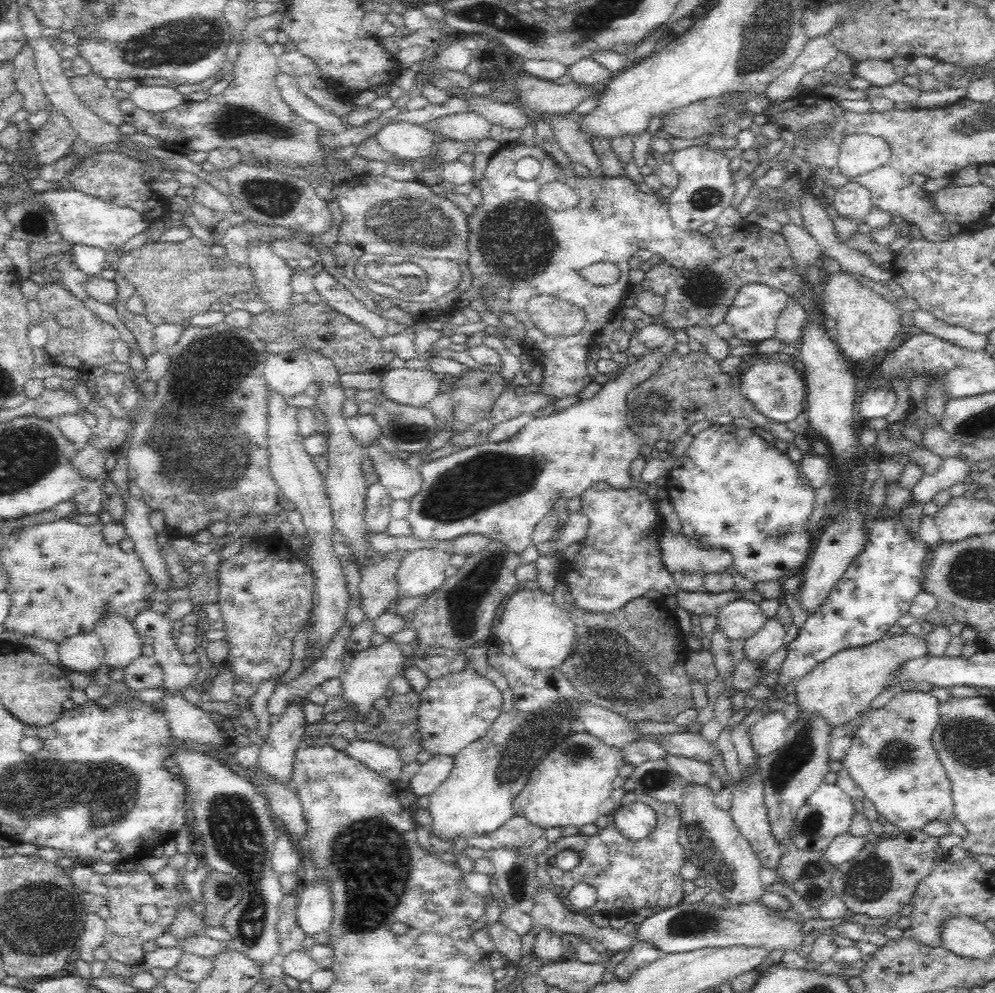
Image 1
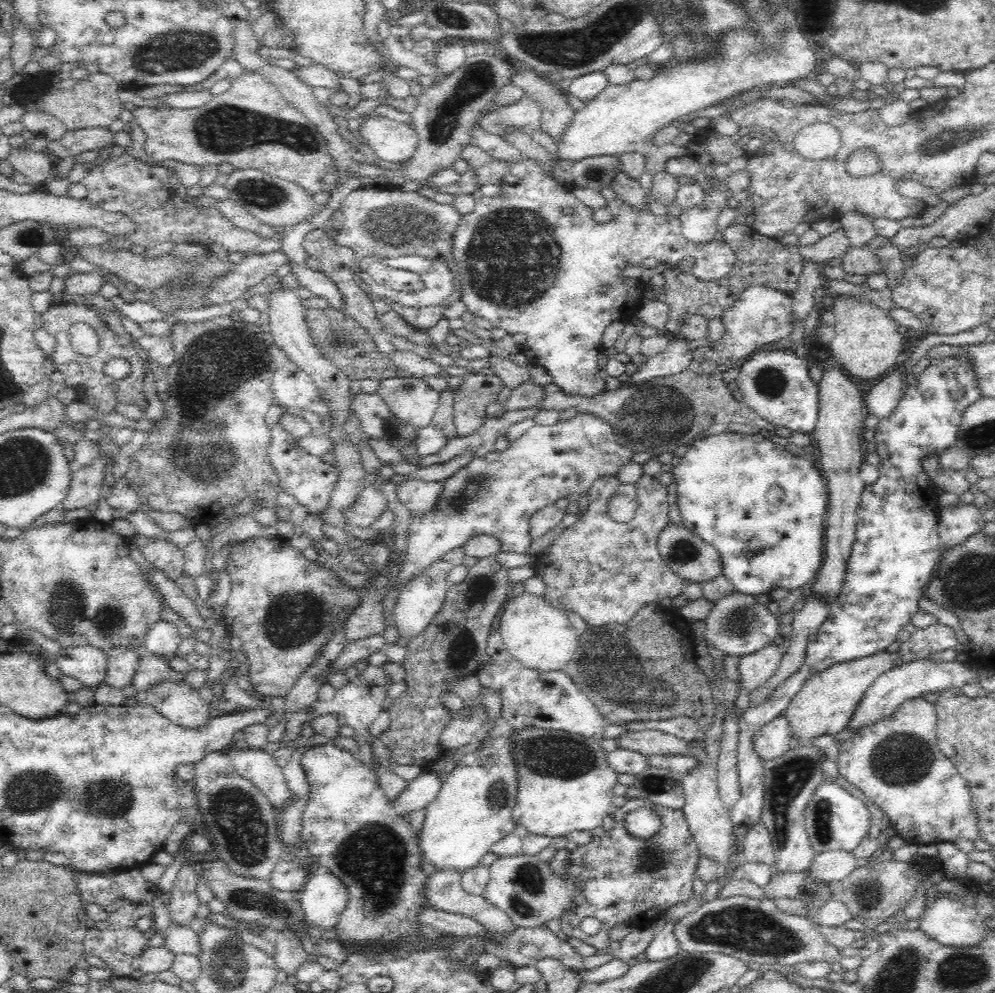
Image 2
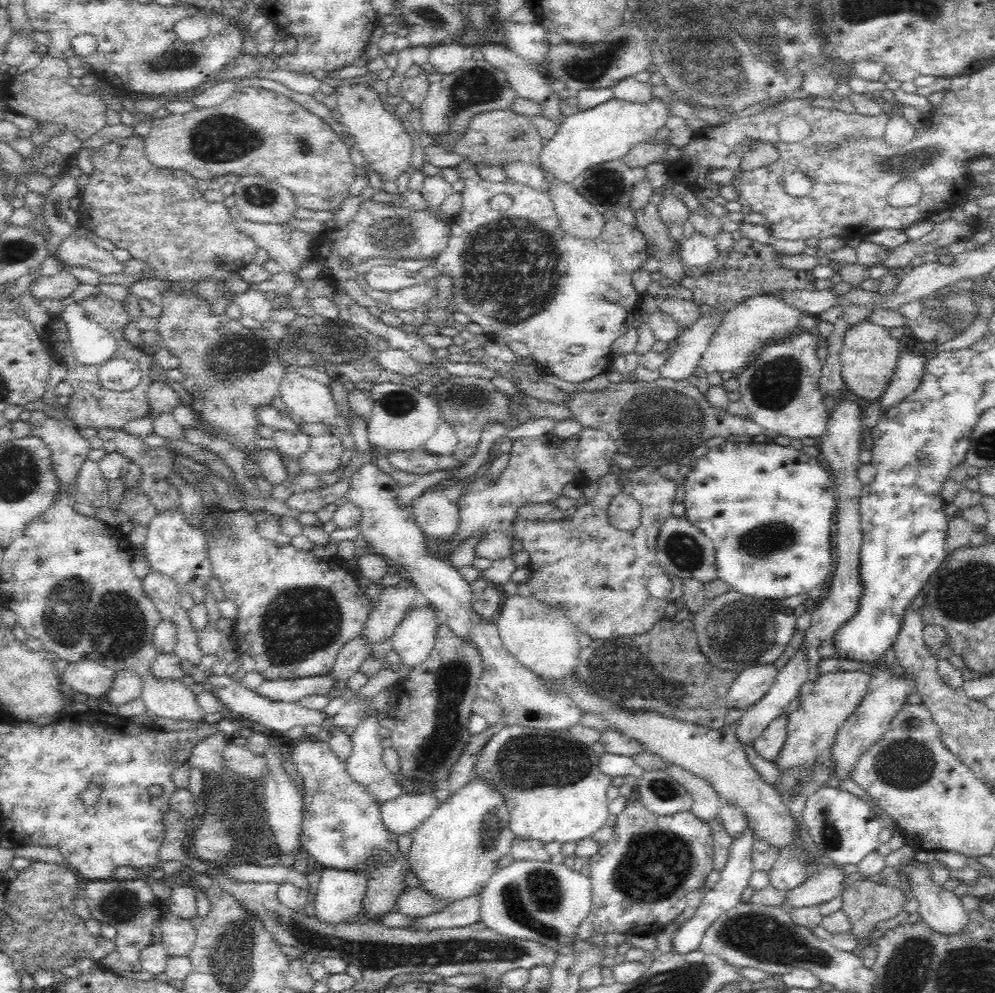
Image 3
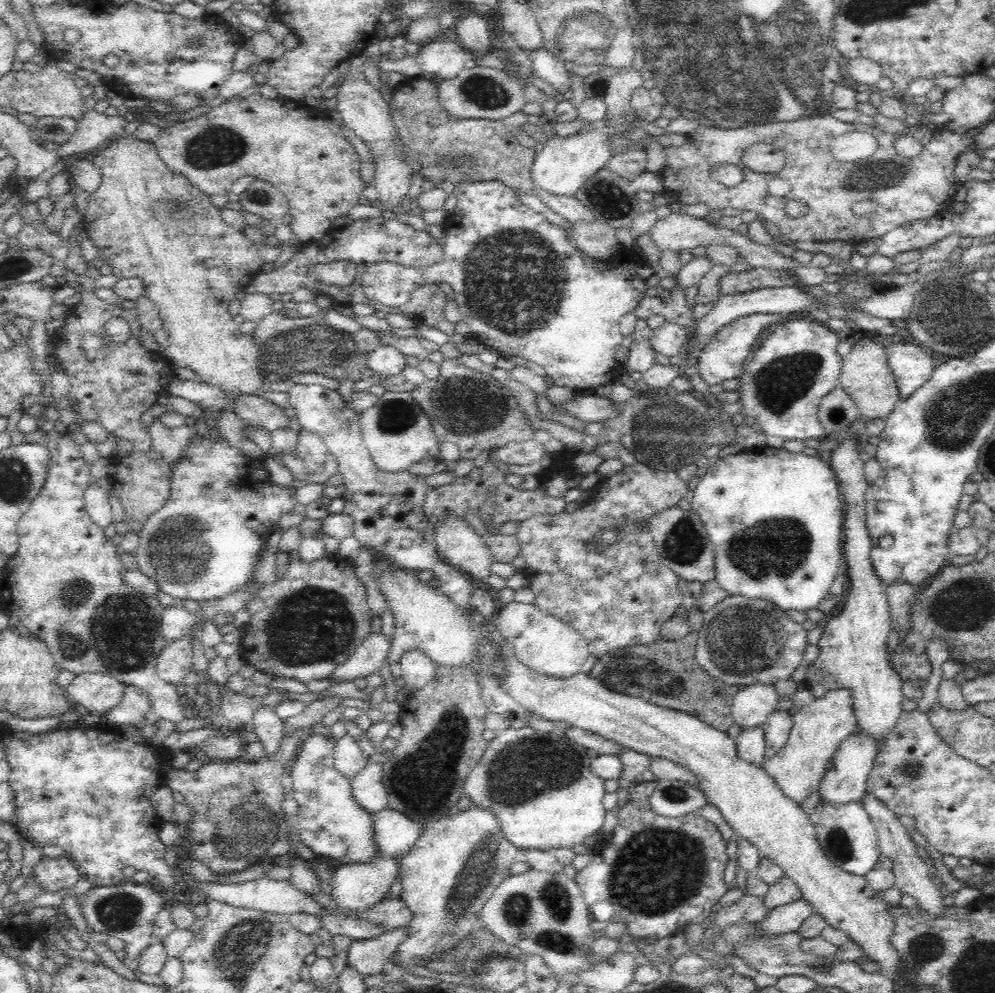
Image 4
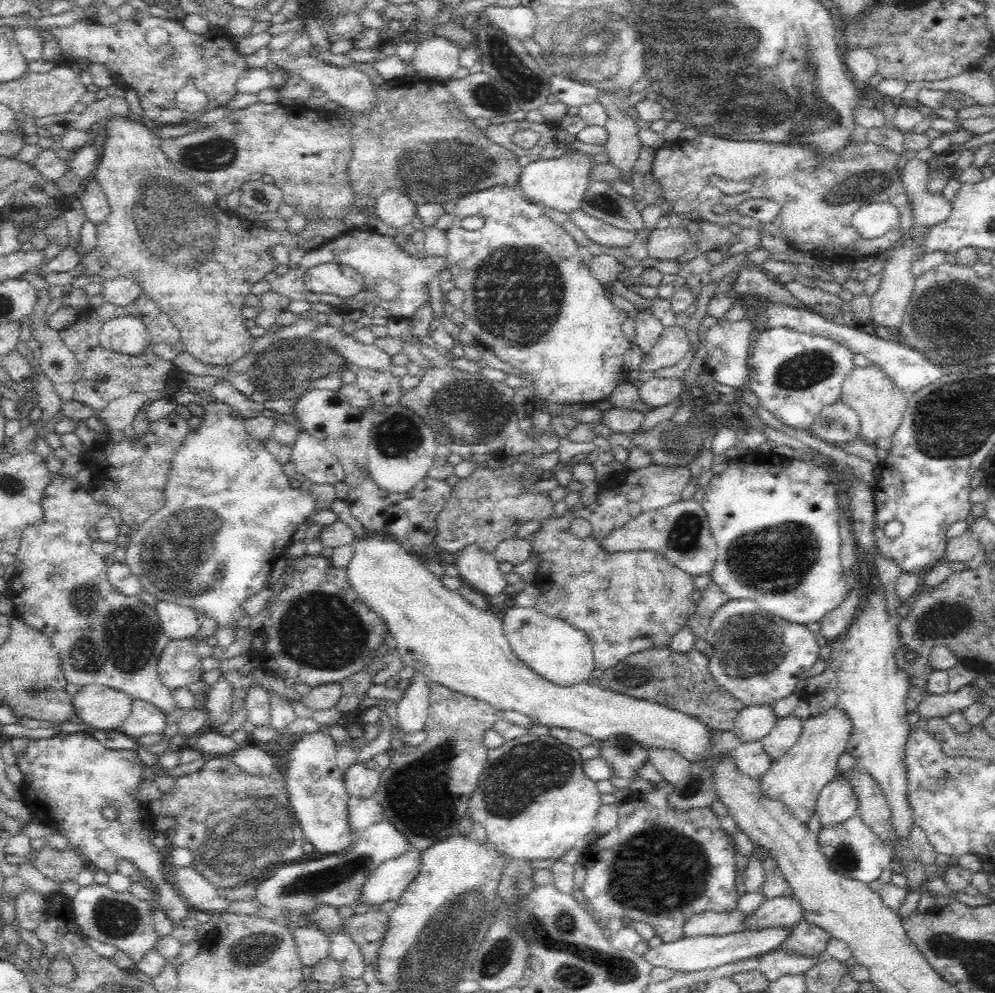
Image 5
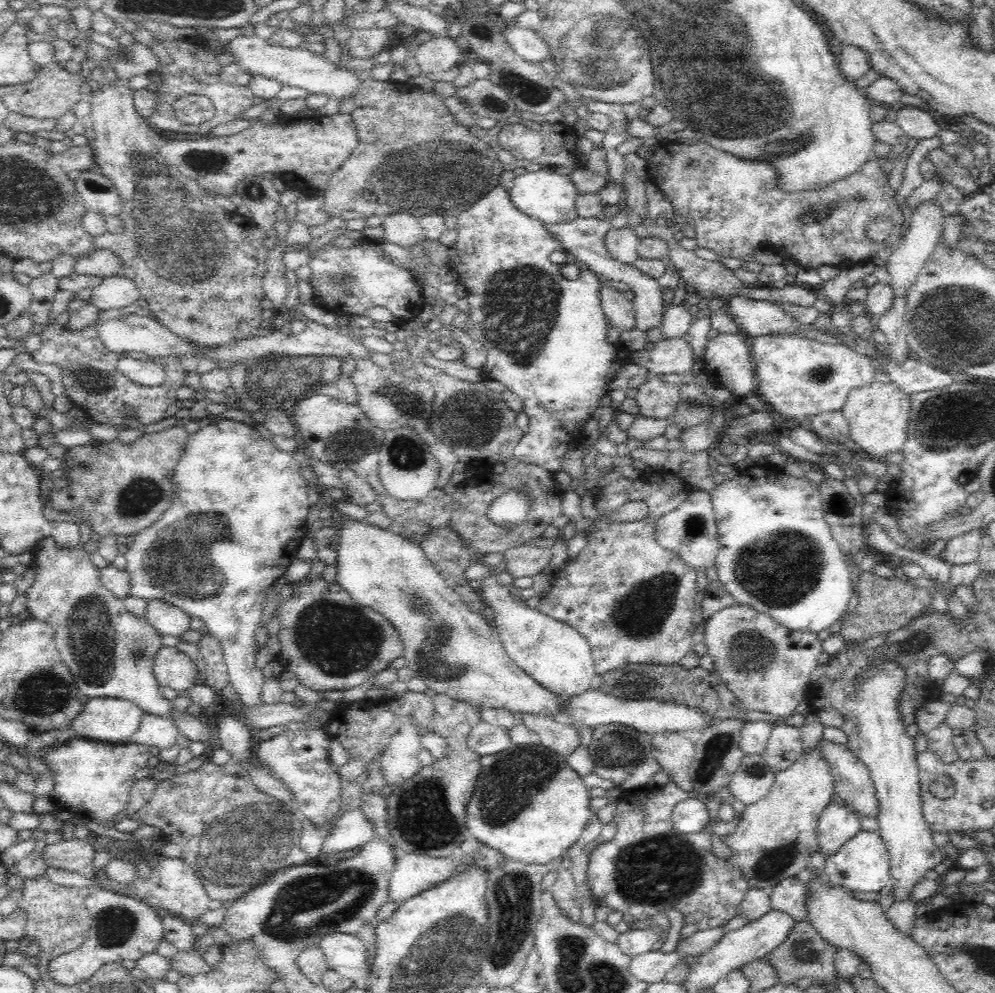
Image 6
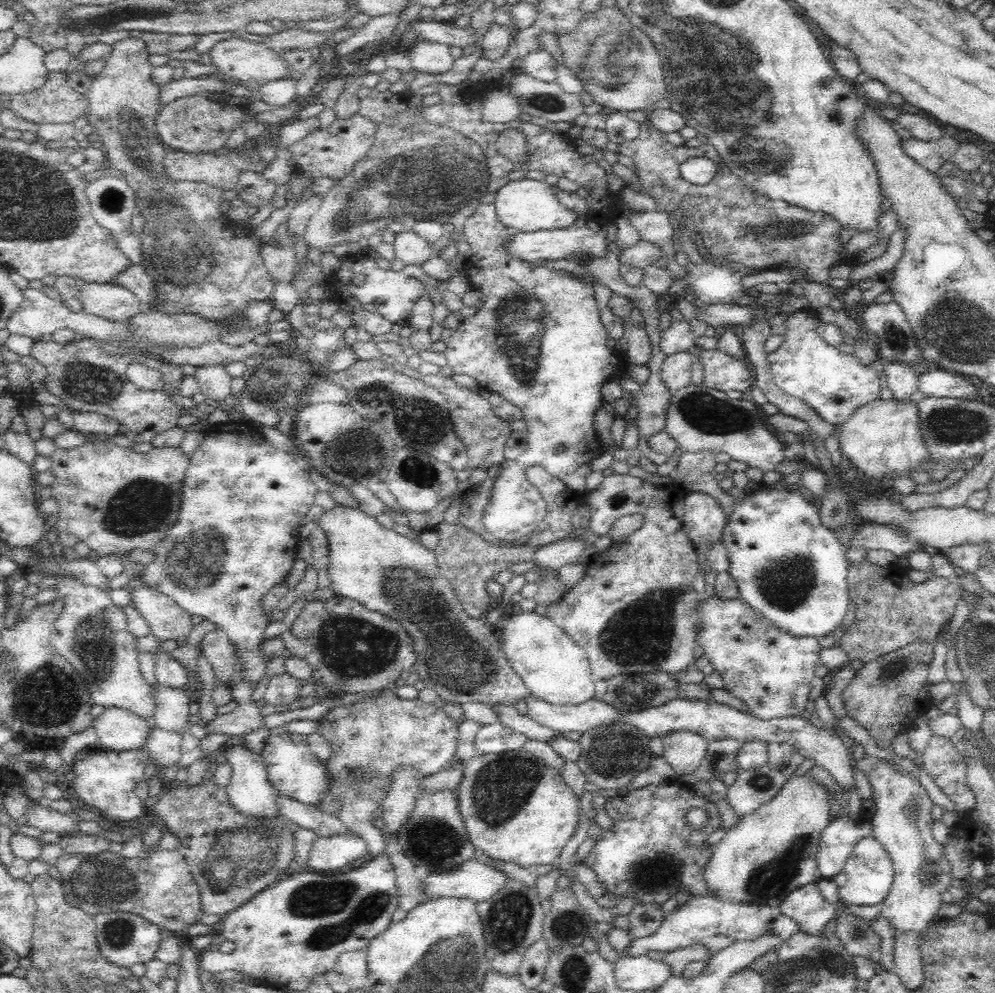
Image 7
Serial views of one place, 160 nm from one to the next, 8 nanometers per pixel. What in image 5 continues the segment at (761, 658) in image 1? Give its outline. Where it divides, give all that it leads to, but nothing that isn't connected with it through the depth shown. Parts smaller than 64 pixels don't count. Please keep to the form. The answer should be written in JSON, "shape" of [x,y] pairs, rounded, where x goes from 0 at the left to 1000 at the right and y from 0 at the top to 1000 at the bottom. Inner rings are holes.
{"shape":[[[750,711],[742,718],[737,736],[745,748],[766,745],[781,726],[774,711]]]}

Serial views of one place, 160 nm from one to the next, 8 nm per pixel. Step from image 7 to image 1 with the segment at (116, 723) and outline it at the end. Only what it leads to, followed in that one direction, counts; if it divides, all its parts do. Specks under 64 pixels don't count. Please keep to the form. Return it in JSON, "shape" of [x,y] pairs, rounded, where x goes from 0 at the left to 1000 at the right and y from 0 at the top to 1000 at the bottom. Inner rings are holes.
{"shape":[[[93,636],[68,641],[58,651],[58,662],[64,672],[81,679],[98,677],[105,669],[106,656]]]}

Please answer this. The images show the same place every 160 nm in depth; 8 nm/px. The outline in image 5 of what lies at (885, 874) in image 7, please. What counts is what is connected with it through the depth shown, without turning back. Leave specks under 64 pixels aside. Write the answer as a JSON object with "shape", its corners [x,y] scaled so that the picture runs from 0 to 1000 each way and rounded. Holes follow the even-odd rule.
{"shape":[[[861,821],[853,823],[846,830],[825,834],[823,853],[840,879],[869,891],[882,886],[896,868],[895,858],[892,858],[885,844]]]}

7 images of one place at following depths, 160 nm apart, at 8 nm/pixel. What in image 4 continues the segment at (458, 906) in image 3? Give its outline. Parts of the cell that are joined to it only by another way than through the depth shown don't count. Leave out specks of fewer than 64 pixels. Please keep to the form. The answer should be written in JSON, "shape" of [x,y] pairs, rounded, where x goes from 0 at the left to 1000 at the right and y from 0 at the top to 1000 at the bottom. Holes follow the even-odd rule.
{"shape":[[[410,932],[395,935],[374,946],[355,948],[350,958],[347,975],[354,975],[362,982],[375,983],[386,975],[389,965],[410,943]]]}

